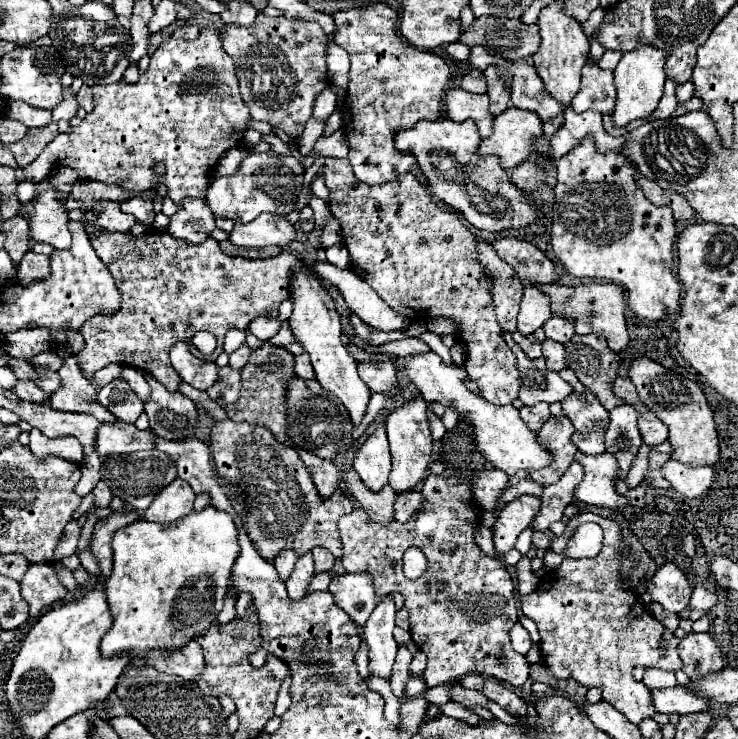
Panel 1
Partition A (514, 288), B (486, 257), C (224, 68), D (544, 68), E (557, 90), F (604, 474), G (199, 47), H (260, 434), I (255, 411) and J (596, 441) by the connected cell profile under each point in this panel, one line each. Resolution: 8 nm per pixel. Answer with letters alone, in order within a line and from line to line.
A B
C G
D E
F
H
I
J

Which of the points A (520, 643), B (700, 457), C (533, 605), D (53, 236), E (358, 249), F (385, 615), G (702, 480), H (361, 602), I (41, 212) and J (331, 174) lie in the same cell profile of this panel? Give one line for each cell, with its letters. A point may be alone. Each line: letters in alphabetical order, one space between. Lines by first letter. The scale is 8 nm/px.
A
B
C
D I
E J
F
G
H

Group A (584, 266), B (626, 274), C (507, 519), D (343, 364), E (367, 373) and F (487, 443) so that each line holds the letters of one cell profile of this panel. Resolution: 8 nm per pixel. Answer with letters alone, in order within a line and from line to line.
A B
C
D
E
F

